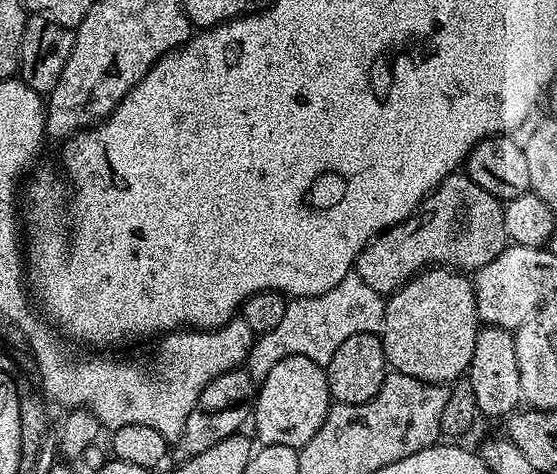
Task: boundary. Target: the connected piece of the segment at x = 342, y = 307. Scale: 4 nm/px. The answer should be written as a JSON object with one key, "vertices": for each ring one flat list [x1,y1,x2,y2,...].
{"vertices":[[349,274,333,290,316,296,301,296,288,299,285,315,278,326,262,333,247,355,245,367,252,381,262,382,281,362,281,358,304,356,318,364,327,365,337,354,337,346,345,338,362,332,382,333,384,297,373,286,365,283,357,274]]}

